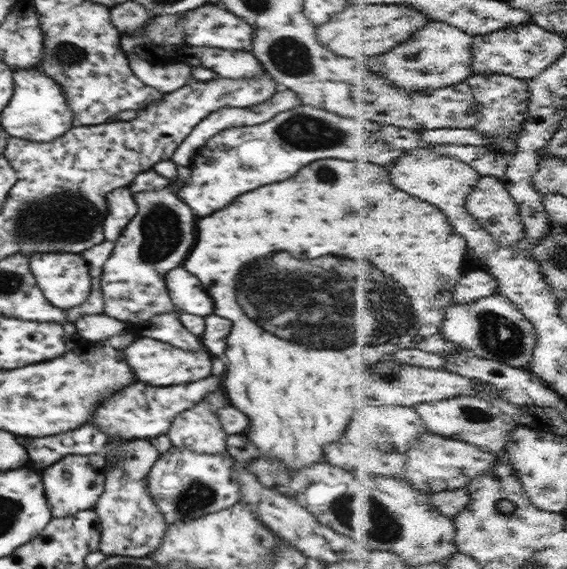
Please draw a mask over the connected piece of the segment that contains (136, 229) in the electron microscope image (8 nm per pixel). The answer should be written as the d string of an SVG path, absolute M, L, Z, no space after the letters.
M171 188L133 194L139 208L122 235L114 242L110 257L102 266L103 313L133 327L166 312L177 311L167 291L165 275L181 266L195 244L195 216Z

